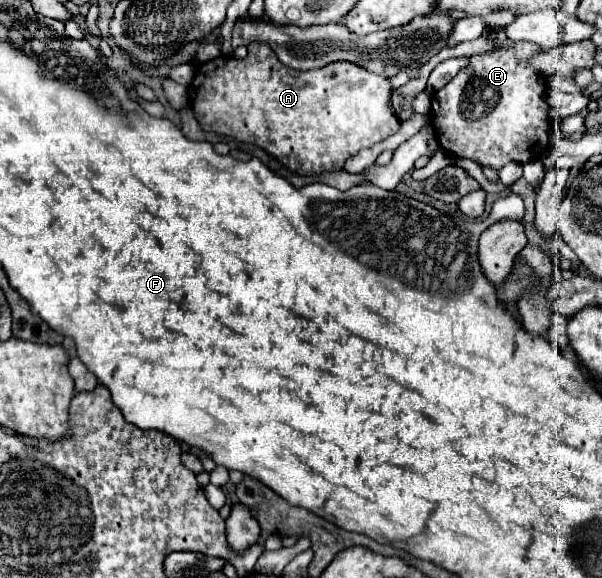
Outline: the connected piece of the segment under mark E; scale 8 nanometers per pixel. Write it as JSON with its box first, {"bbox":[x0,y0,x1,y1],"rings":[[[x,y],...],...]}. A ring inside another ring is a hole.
{"bbox":[430,28,548,170],"rings":[[[498,28],[490,32],[490,38],[496,38],[502,42],[500,50],[472,56],[470,64],[460,70],[450,84],[446,84],[442,90],[434,92],[432,96],[432,112],[430,122],[436,130],[436,138],[440,146],[450,152],[456,158],[470,158],[480,166],[492,166],[494,170],[500,170],[508,162],[530,162],[540,156],[540,152],[548,146],[548,102],[546,102],[546,86],[538,72],[534,72],[526,60],[540,52],[534,42],[510,42],[504,34],[504,28]]]}

